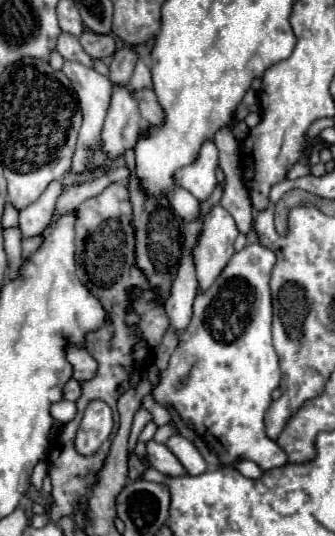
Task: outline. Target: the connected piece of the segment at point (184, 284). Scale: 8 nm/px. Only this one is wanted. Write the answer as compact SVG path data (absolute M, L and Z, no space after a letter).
M189 222L187 224L187 238L185 238L185 254L181 260L181 266L177 270L177 278L171 286L171 296L165 302L165 312L169 316L171 328L181 334L189 326L189 316L193 316L193 300L197 296L197 278L195 278L195 268L193 268L193 258L191 258L191 248L199 236L201 222Z

